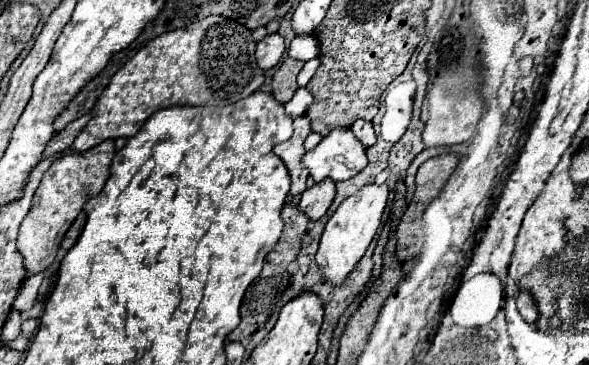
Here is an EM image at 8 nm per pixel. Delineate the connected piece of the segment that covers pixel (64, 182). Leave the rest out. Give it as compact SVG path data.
M103 140L101 144L89 148L81 154L75 150L67 150L67 152L63 152L61 158L53 160L49 170L43 174L43 180L33 196L33 206L31 206L29 214L25 216L19 236L17 236L17 248L25 258L27 276L33 276L33 274L45 270L55 260L59 242L61 242L63 234L69 230L69 224L77 218L83 204L101 192L105 180L109 178L107 172L109 172L113 154L115 154L113 140Z

